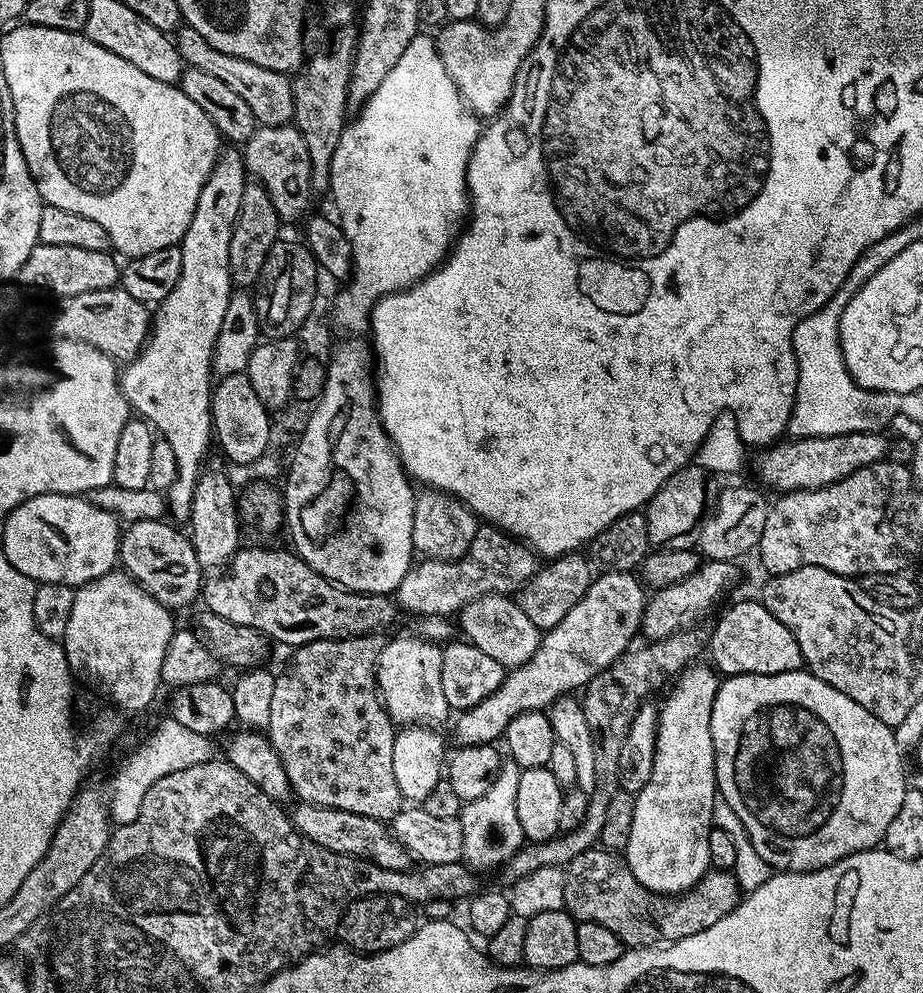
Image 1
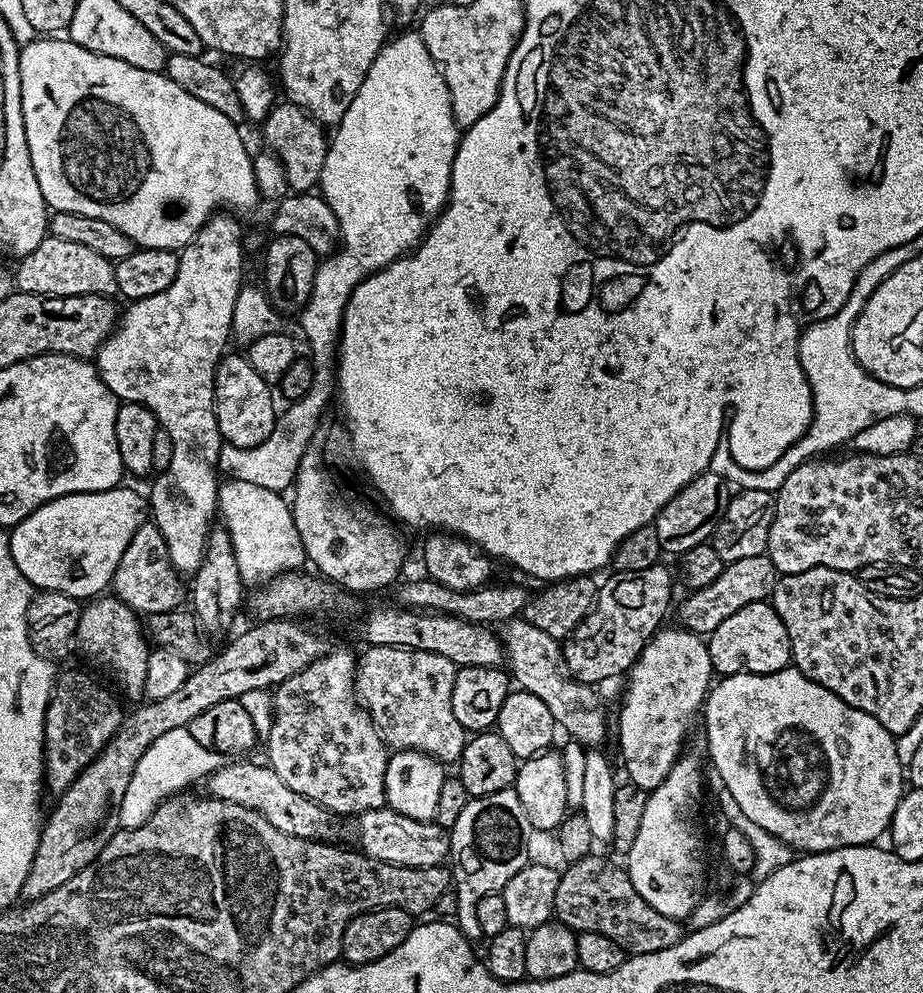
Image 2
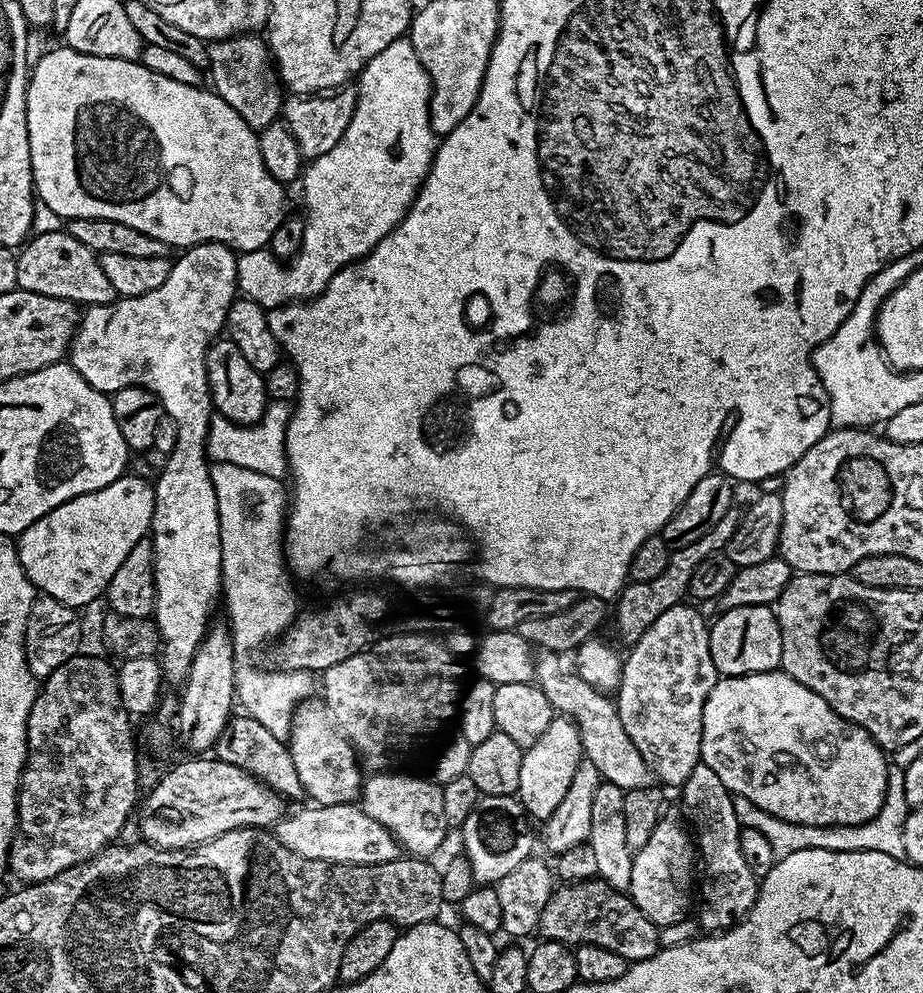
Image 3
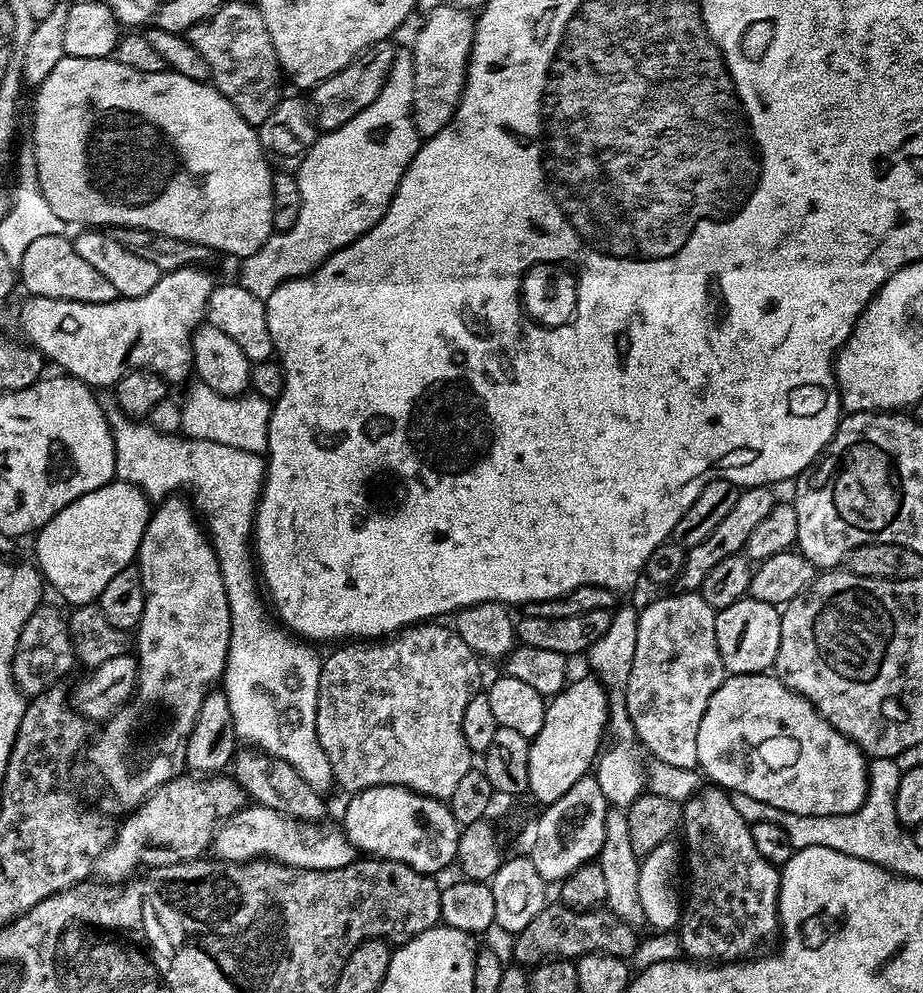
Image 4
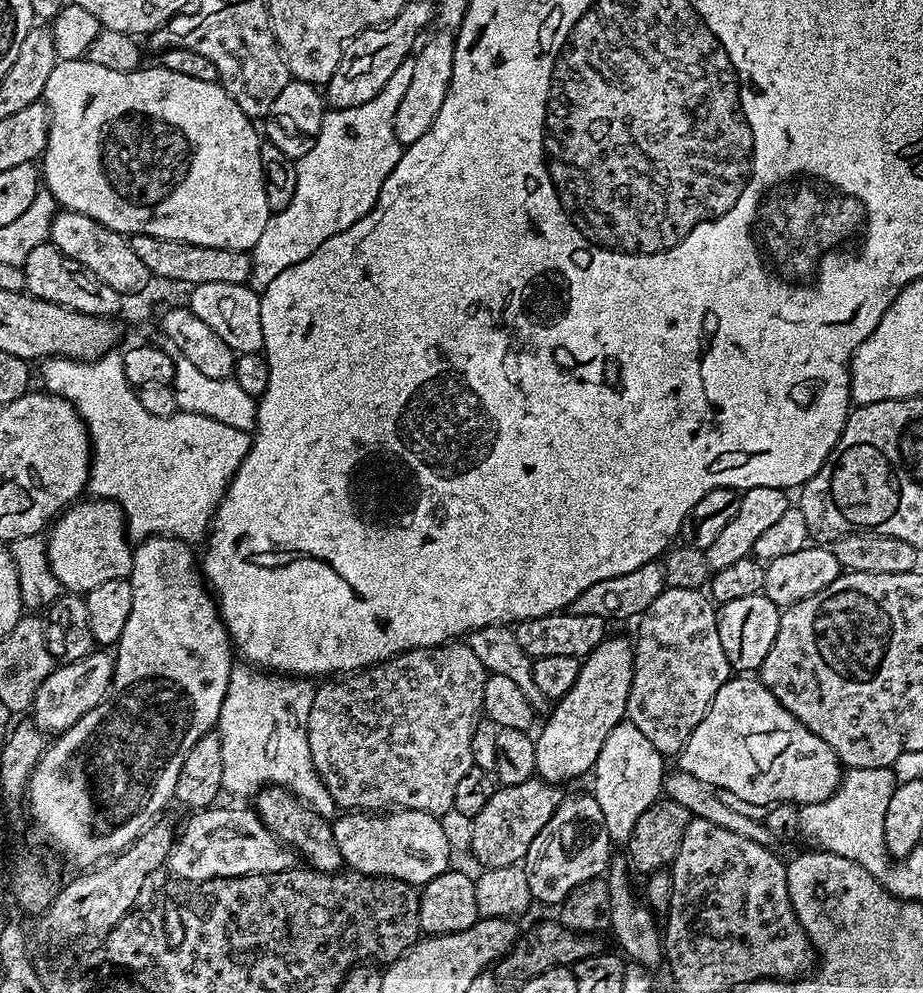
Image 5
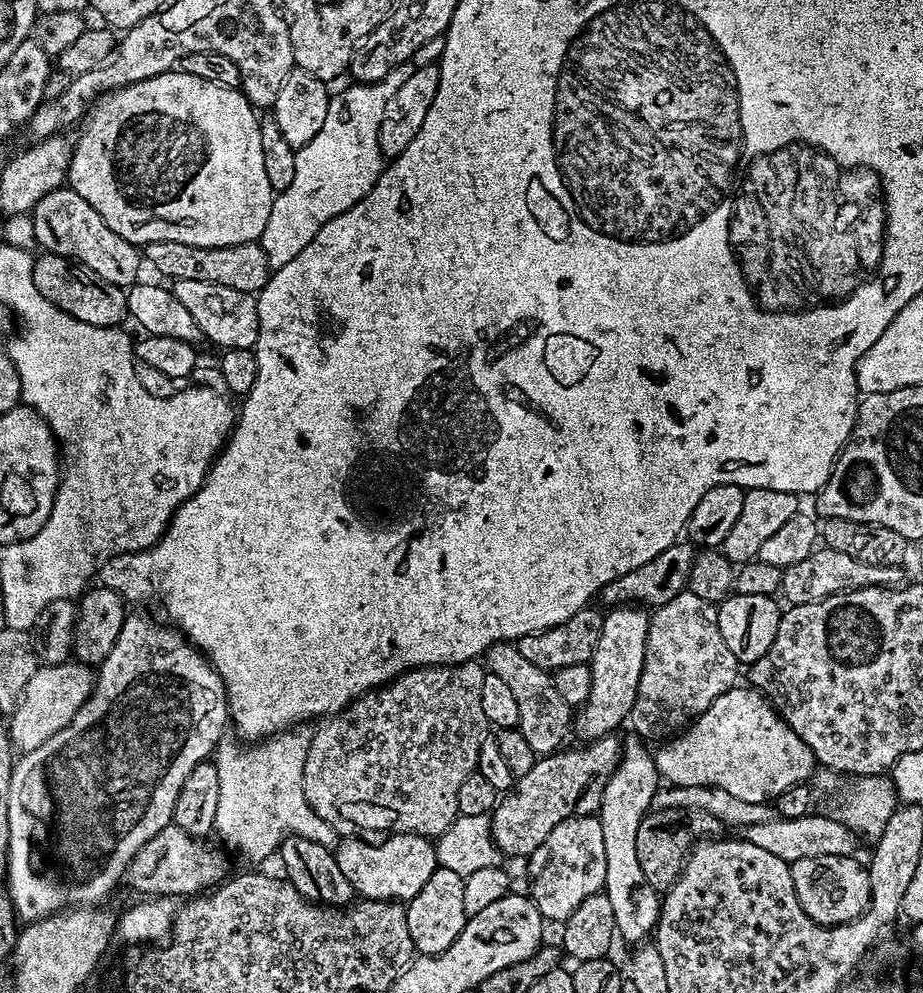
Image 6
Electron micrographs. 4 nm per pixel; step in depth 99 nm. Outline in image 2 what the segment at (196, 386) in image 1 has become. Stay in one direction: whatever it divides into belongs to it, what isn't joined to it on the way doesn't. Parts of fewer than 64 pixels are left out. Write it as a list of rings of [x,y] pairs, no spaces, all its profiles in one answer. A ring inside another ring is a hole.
[[[224,210],[213,214],[195,238],[179,249],[180,265],[174,282],[170,282],[162,294],[131,301],[125,312],[123,309],[116,331],[106,338],[94,357],[96,371],[117,401],[146,406],[172,443],[170,466],[159,472],[152,484],[150,520],[158,526],[158,530],[162,530],[170,562],[180,574],[195,574],[199,570],[208,534],[218,516],[217,468],[222,441],[216,421],[216,367],[221,356],[225,355],[227,348],[224,347],[232,336],[234,302],[245,279],[246,249],[242,243],[240,224],[235,219],[239,220]]]

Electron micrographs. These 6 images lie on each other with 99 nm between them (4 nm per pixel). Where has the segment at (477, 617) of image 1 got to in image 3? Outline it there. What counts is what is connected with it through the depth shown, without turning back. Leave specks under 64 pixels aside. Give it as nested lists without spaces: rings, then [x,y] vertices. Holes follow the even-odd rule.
[[[541,651],[536,656],[535,683],[550,698],[553,709],[559,715],[568,717],[582,738],[584,759],[594,762],[598,774],[605,781],[613,783],[625,790],[629,788],[653,787],[654,777],[650,766],[638,754],[638,746],[630,742],[630,734],[626,734],[626,726],[622,726],[622,718],[616,709],[616,701],[611,695],[597,691],[594,685],[584,681],[575,671],[563,664],[561,653]]]

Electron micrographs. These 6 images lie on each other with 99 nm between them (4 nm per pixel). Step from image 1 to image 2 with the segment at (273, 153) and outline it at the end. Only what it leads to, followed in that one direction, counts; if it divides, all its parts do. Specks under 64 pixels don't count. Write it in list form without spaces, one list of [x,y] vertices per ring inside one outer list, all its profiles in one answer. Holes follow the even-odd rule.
[[[291,102],[277,103],[262,122],[264,140],[279,156],[286,170],[286,182],[293,193],[311,193],[319,185],[322,166],[330,143],[325,125],[320,124],[304,109]]]

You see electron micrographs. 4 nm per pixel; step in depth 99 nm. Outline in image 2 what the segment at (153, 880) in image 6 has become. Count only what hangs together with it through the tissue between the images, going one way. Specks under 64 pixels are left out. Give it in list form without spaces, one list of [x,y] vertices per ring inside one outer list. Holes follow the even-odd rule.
[[[390,807],[361,812],[355,817],[356,840],[359,851],[375,860],[385,860],[398,866],[438,868],[450,856],[450,836],[442,825],[431,820],[406,818]]]

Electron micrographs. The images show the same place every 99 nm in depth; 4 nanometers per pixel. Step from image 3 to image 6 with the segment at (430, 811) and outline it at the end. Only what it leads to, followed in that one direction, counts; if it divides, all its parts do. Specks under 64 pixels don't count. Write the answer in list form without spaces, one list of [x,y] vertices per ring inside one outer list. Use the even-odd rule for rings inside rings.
[[[397,832],[383,837],[381,844],[367,844],[364,840],[344,840],[334,851],[338,867],[346,874],[353,893],[366,900],[395,900],[407,902],[426,886],[430,874],[438,867],[436,844],[427,836]]]

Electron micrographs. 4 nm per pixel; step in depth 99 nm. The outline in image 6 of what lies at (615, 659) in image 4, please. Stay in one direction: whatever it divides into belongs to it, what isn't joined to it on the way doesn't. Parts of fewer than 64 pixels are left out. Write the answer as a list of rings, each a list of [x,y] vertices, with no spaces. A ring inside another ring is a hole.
[[[636,736],[623,741],[619,766],[606,784],[598,813],[606,853],[606,882],[603,891],[613,907],[617,935],[633,944],[645,941],[655,931],[662,903],[661,895],[650,882],[646,882],[638,861],[638,829],[642,818],[651,811],[652,798],[662,780],[653,753],[643,746],[646,747]]]

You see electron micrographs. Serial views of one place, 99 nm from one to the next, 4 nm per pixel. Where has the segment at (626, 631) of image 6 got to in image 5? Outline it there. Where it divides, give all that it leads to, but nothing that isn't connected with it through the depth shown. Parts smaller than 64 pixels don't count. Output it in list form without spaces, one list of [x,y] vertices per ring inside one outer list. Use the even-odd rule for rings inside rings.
[[[612,636],[607,638],[594,649],[590,655],[583,657],[580,665],[580,673],[574,682],[574,686],[570,686],[570,690],[560,700],[555,701],[554,707],[547,713],[548,721],[540,728],[540,733],[535,733],[534,739],[536,741],[536,776],[539,779],[546,780],[550,784],[557,786],[563,785],[563,780],[572,780],[575,776],[580,776],[583,772],[591,773],[595,766],[595,760],[598,758],[599,751],[602,750],[602,744],[606,741],[607,735],[614,726],[625,719],[628,710],[628,699],[630,698],[630,682],[632,681],[632,653],[634,651],[634,644],[631,639],[627,640],[624,636]]]

